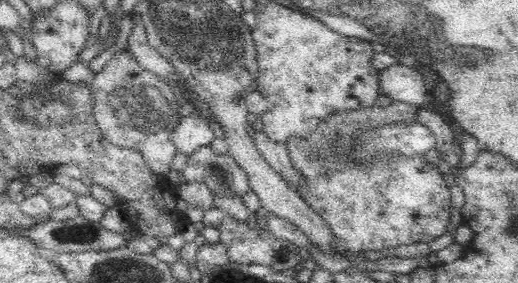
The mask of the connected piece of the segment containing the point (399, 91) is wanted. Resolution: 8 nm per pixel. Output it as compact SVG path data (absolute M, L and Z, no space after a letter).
M394 63L380 71L379 81L384 94L396 102L413 107L430 107L431 100L428 87L424 82L422 69Z

